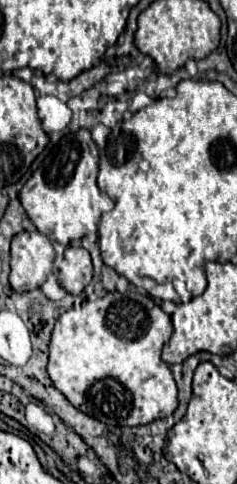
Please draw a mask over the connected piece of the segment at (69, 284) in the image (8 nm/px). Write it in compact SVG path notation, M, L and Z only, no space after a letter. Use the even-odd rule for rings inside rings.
M67 247L58 259L56 276L59 285L67 293L79 295L89 285L91 275L93 275L93 265L91 265L89 251L83 249L83 247L79 247L79 249Z

